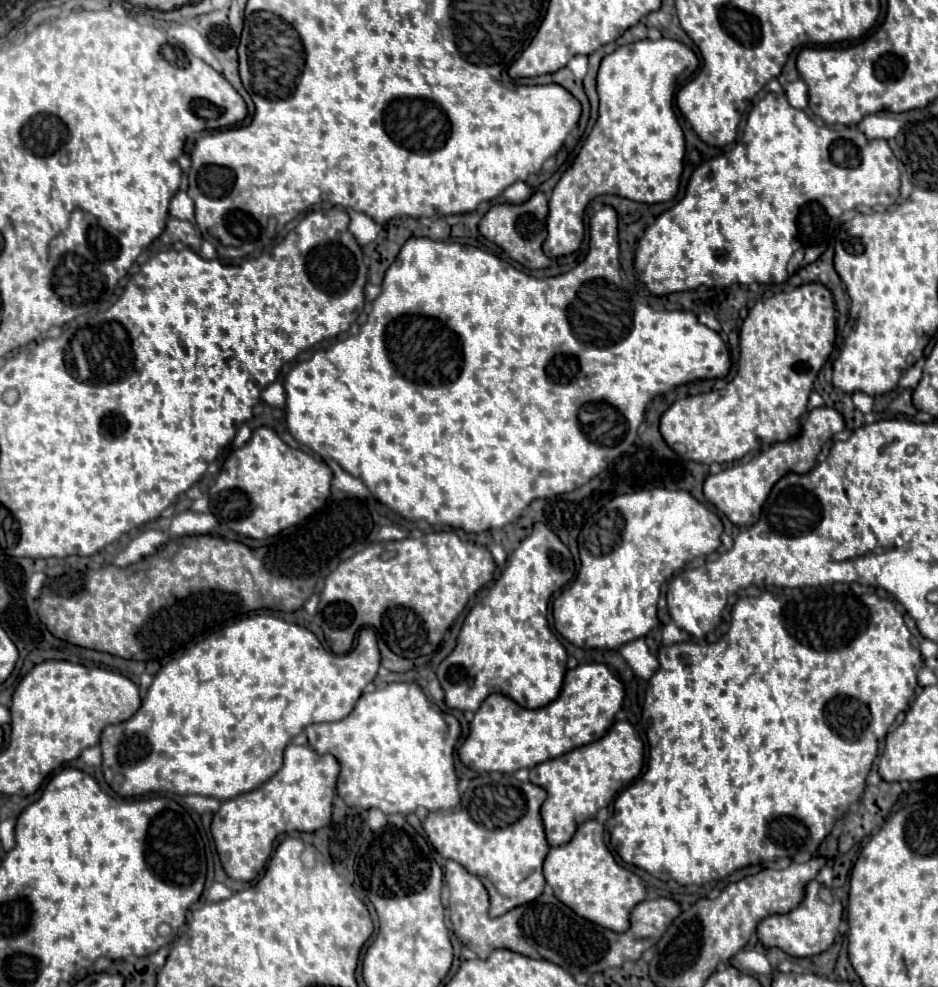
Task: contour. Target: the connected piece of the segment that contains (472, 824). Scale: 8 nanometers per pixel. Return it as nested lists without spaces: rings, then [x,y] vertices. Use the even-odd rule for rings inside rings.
[[[482,773],[470,781],[468,791],[462,795],[460,805],[454,811],[432,811],[424,819],[424,831],[434,845],[434,849],[444,859],[458,861],[466,871],[470,871],[476,877],[486,877],[494,883],[494,887],[508,899],[508,905],[492,905],[490,915],[498,917],[506,911],[524,905],[528,901],[534,901],[544,891],[544,875],[542,875],[542,863],[548,853],[548,843],[544,837],[544,825],[540,819],[540,807],[546,799],[546,791],[534,783],[522,783],[514,775],[504,773]]]

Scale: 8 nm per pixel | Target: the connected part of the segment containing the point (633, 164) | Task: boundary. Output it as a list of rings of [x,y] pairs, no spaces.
[[[664,37],[658,41],[642,39],[622,45],[602,59],[596,83],[600,97],[598,119],[590,135],[586,137],[582,149],[578,151],[574,163],[562,173],[548,201],[548,217],[546,217],[548,237],[542,245],[546,255],[548,253],[552,257],[570,255],[580,247],[580,241],[584,237],[582,213],[586,205],[598,195],[612,193],[638,203],[662,203],[670,201],[676,195],[684,161],[684,133],[676,121],[672,109],[672,97],[682,81],[680,73],[694,73],[696,69],[698,69],[698,57],[694,55],[694,51],[680,41]]]

